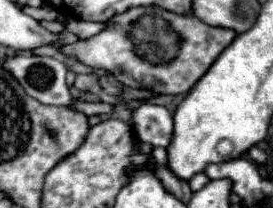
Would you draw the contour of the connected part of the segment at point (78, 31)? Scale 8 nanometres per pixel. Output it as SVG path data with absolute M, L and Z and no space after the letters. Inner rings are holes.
M65 18L61 20L65 24L65 30L75 34L77 38L89 38L89 36L95 36L99 34L105 24L99 24L99 22L83 22L83 20L77 20L77 18Z

